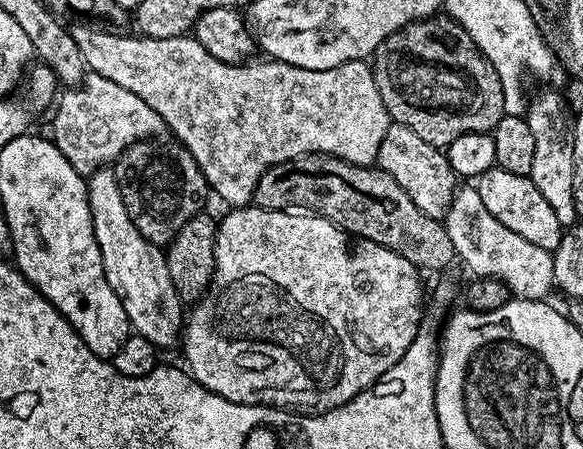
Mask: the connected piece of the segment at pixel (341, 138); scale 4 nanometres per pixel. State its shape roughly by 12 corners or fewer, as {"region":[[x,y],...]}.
{"region":[[73,27],[227,207],[306,154],[373,166],[365,61],[221,62],[193,36]]}

